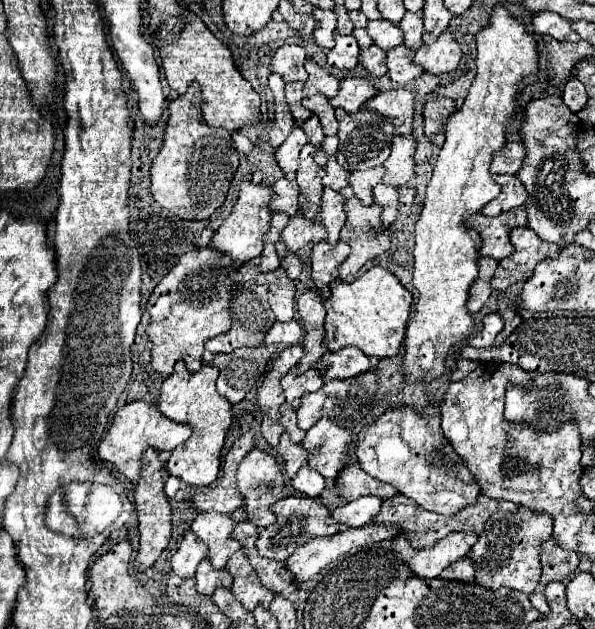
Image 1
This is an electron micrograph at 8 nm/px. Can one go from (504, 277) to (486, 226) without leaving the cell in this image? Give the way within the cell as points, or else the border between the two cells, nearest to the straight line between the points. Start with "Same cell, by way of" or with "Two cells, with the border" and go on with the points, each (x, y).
Two cells, with the border (499, 262), (515, 252), (515, 246), (510, 240), (510, 232), (515, 227), (528, 226)

